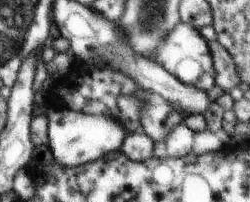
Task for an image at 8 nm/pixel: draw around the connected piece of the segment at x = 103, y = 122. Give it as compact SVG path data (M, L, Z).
M50 105L46 116L48 147L53 154L53 159L62 167L73 168L100 160L110 151L120 150L124 138L128 135L128 131L119 120L105 115L92 116Z

